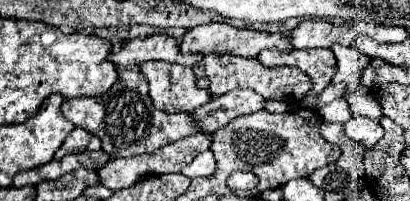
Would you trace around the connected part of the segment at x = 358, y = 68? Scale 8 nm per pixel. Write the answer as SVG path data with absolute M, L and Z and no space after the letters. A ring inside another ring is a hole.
M334 45L332 51L334 51L336 63L338 63L336 75L332 77L332 85L336 85L336 83L346 85L344 99L348 99L362 83L362 73L364 73L364 67L370 63L370 57L366 57L364 53L360 53L354 47L342 47L342 45Z

